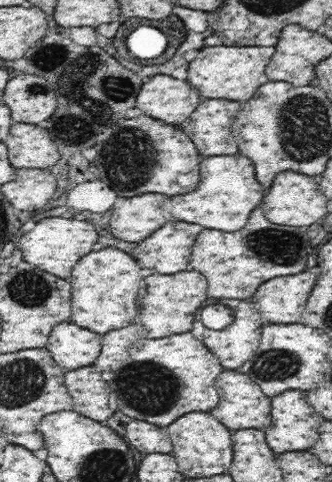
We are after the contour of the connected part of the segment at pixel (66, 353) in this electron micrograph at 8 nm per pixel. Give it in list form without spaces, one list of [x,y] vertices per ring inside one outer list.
[[[58,324],[49,334],[47,349],[63,370],[74,370],[95,364],[101,353],[98,333],[76,324]]]

